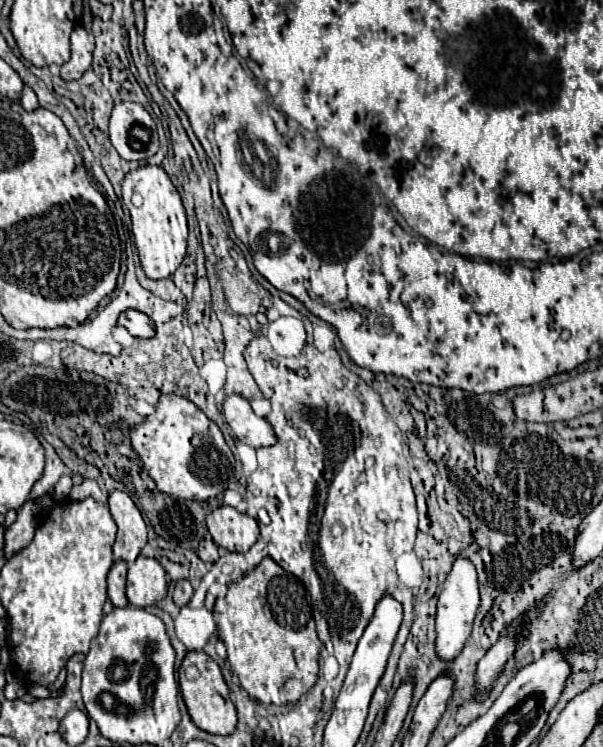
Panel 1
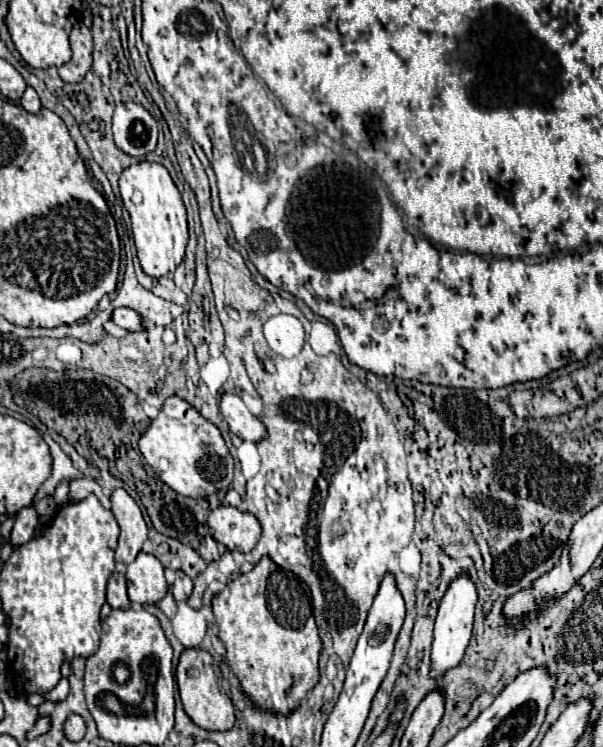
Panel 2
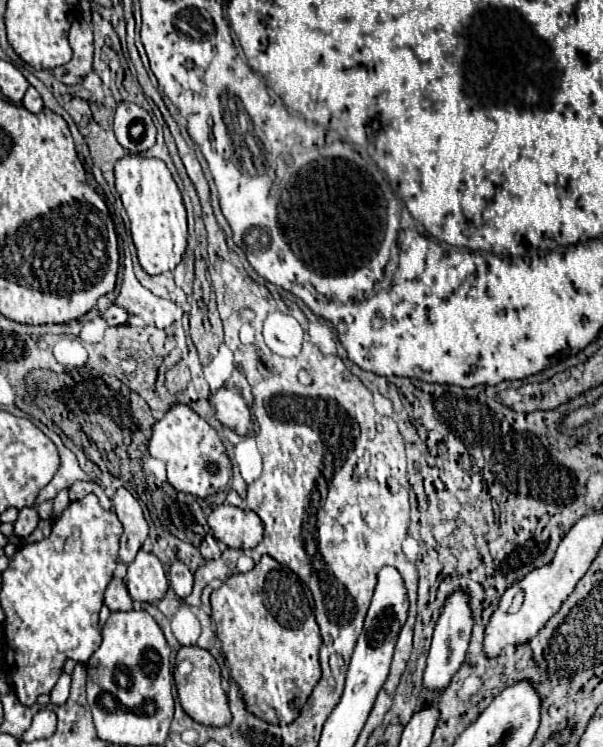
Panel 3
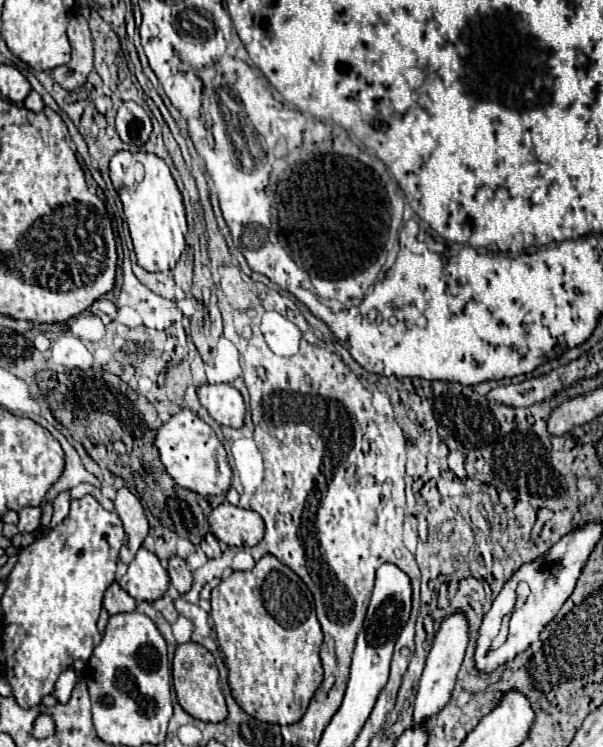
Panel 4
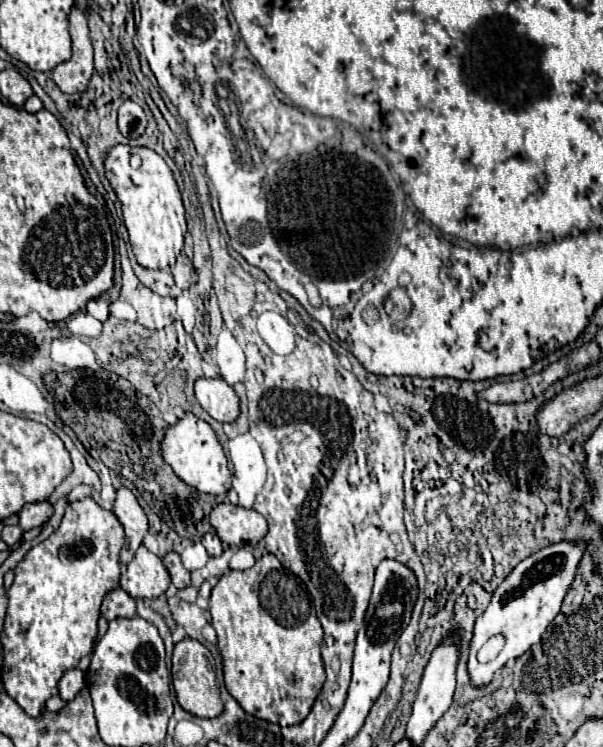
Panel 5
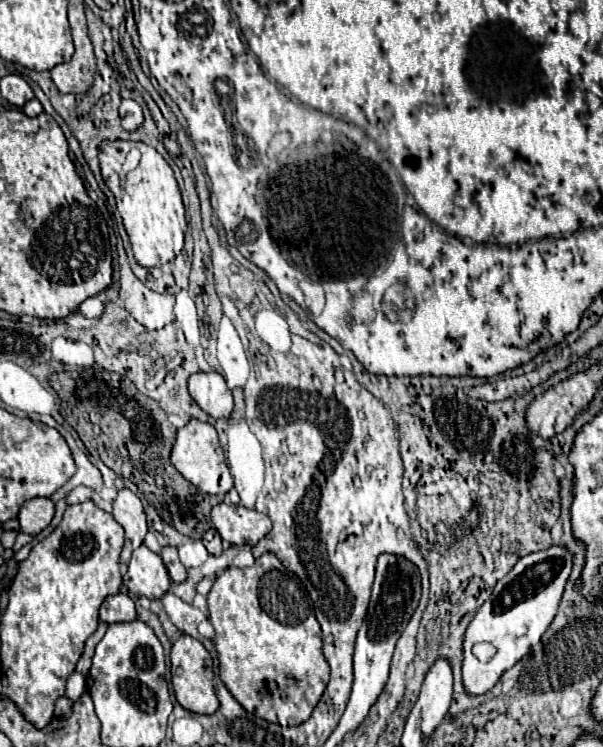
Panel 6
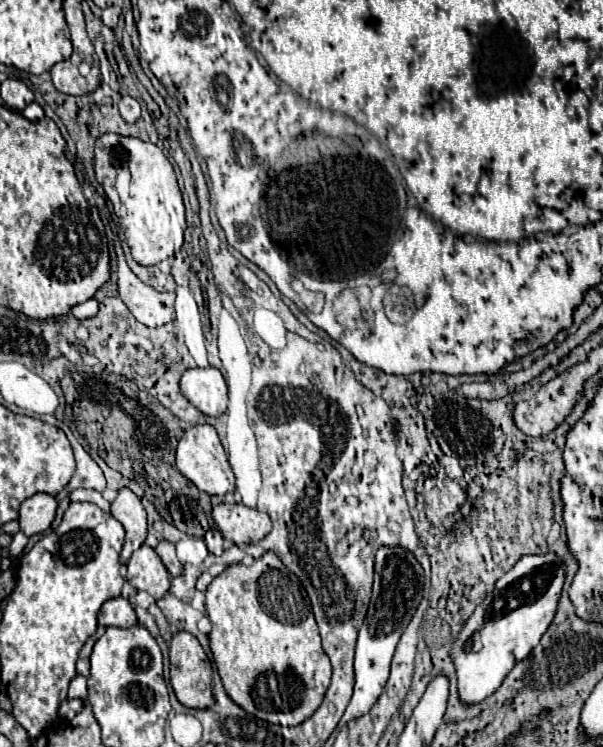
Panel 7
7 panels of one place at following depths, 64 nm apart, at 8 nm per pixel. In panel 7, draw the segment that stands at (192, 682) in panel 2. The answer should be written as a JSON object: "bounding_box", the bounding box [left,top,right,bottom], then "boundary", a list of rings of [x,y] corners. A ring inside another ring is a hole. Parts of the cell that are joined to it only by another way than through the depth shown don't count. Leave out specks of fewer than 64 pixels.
{"bounding_box":[170,632,214,708],"boundary":[[[178,632],[172,642],[170,642],[170,684],[174,688],[174,694],[180,704],[186,708],[212,708],[214,706],[214,694],[212,694],[212,664],[202,650],[200,642],[188,634],[188,632]]]}

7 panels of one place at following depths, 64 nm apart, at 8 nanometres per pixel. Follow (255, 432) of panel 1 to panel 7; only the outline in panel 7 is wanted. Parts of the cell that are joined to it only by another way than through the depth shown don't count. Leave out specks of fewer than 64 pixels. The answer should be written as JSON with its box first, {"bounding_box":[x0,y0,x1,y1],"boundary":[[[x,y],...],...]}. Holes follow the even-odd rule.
{"bounding_box":[180,368,228,416],"boundary":[[[192,368],[180,380],[184,396],[206,416],[222,416],[228,408],[226,382],[216,368]]]}

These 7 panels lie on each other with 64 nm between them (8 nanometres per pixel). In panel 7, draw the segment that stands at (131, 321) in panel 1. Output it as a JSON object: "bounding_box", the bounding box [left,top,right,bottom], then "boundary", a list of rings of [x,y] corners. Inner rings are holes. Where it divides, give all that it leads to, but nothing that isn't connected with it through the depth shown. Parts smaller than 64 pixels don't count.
{"bounding_box":[72,298,98,320],"boundary":[[[90,298],[86,300],[84,304],[78,304],[72,308],[72,314],[78,318],[78,320],[86,320],[86,318],[92,318],[98,314],[98,300],[96,298]]]}

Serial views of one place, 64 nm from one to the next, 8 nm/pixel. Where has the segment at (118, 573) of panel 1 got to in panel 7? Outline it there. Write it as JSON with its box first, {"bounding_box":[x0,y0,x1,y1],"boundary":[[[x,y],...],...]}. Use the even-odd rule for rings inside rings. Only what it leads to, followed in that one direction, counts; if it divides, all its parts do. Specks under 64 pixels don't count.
{"bounding_box":[98,596,136,628],"boundary":[[[116,596],[116,598],[106,600],[100,608],[98,624],[120,626],[120,628],[128,628],[128,626],[136,624],[136,612],[134,612],[130,600],[124,596]]]}

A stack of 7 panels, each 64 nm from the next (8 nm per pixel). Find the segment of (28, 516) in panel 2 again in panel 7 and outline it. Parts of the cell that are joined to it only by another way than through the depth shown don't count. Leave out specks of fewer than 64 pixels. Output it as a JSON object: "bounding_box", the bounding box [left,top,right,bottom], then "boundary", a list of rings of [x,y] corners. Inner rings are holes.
{"bounding_box":[20,494,56,536],"boundary":[[[34,494],[20,506],[20,530],[26,536],[44,532],[56,516],[56,498],[50,494]]]}

